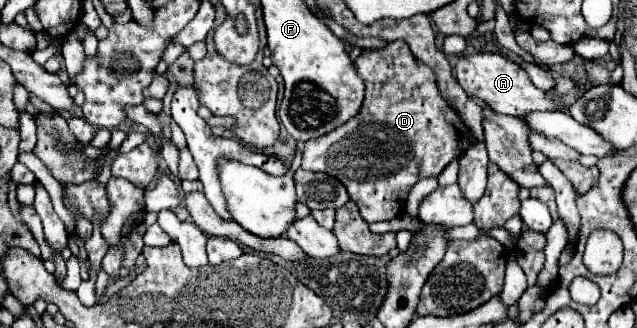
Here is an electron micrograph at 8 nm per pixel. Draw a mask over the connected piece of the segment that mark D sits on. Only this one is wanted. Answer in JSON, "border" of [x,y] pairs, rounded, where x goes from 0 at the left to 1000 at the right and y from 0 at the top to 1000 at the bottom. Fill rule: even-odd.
{"border":[[[622,122],[597,152],[571,152],[559,183],[559,213],[575,256],[568,335],[518,409],[480,433],[474,463],[474,512],[484,524],[509,524],[531,543],[543,567],[549,604],[559,616],[568,665],[575,677],[597,677],[619,665],[617,622],[626,622],[631,640],[641,585],[656,549],[688,537],[706,494],[719,488],[747,421],[722,366],[719,341],[713,341],[688,280],[681,213],[656,189],[637,128]]]}

